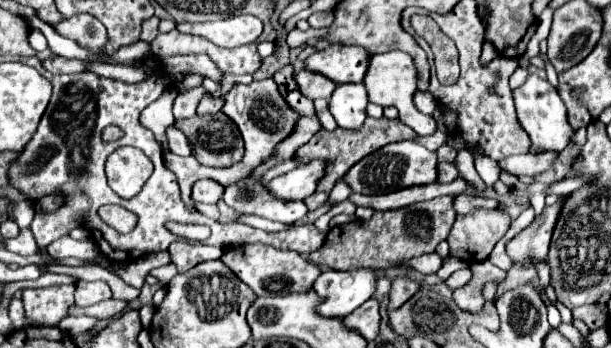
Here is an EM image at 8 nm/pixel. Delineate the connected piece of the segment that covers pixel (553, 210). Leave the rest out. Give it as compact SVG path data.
M560 200L554 206L544 208L544 212L538 220L534 220L528 228L524 228L518 236L514 236L508 242L506 250L508 250L508 256L512 258L512 262L522 262L522 264L532 266L534 258L546 260L552 230L554 230L554 224L558 220L560 208L562 208Z

